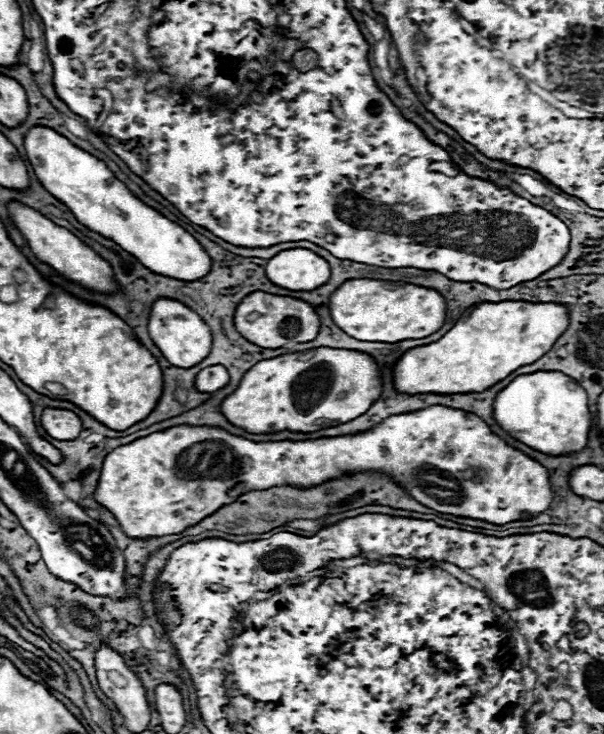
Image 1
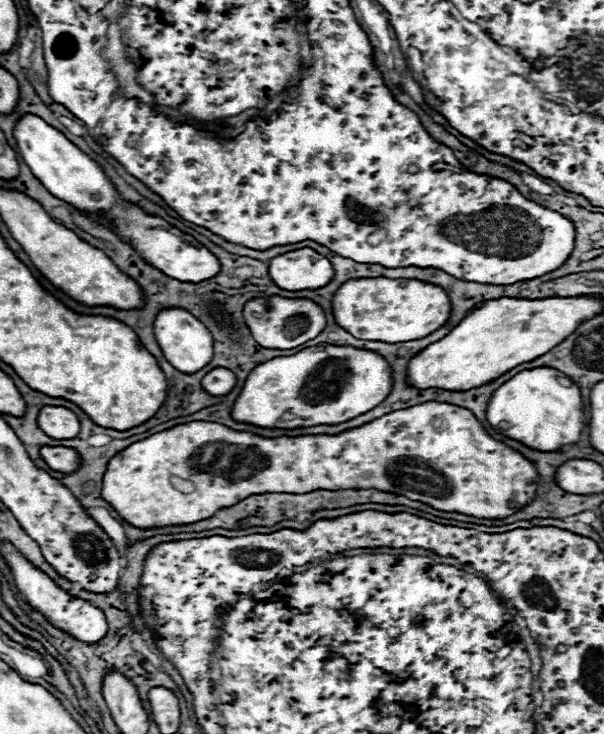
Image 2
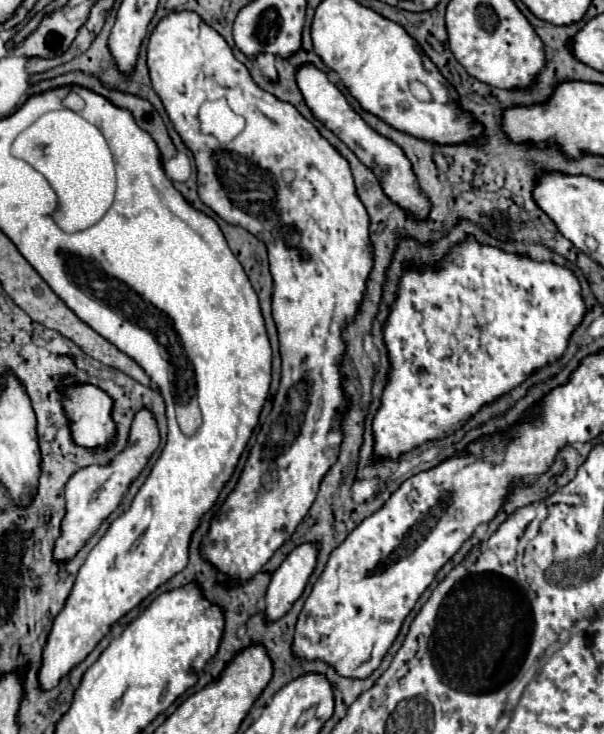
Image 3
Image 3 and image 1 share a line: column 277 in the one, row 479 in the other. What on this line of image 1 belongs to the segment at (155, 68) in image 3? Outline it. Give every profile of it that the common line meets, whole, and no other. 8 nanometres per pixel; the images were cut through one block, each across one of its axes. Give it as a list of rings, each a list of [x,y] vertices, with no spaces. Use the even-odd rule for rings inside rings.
[[[428,406],[418,412],[390,416],[376,428],[362,434],[302,442],[252,442],[216,426],[174,426],[114,448],[102,462],[94,500],[112,512],[126,536],[148,540],[156,536],[180,534],[182,530],[196,526],[206,516],[214,514],[218,508],[232,504],[240,494],[248,490],[266,490],[280,484],[308,488],[312,484],[320,484],[328,478],[354,470],[388,472],[394,482],[402,484],[410,492],[414,500],[432,510],[472,520],[484,520],[498,526],[514,520],[534,518],[548,510],[552,504],[550,474],[542,464],[538,464],[524,452],[508,446],[500,436],[492,434],[488,424],[478,416],[446,406]]]

